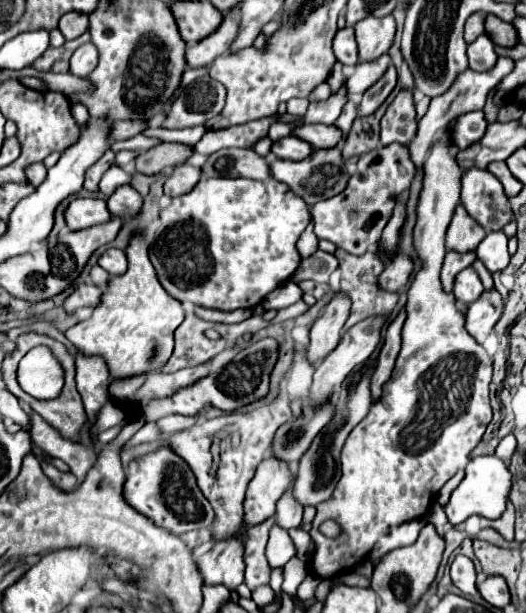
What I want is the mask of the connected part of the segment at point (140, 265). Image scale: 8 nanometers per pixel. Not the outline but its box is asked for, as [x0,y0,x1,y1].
[66,230,184,378]

